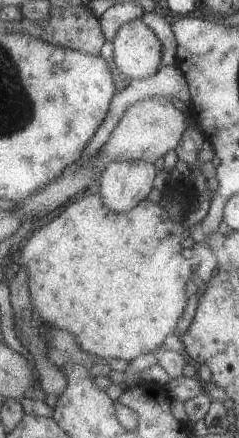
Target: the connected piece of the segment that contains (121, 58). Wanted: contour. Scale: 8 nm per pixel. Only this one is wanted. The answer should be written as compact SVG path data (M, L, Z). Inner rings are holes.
M142 17L119 27L114 44L117 70L131 79L143 80L155 76L163 66L166 52L161 39Z

